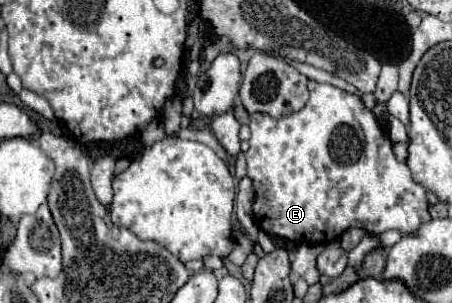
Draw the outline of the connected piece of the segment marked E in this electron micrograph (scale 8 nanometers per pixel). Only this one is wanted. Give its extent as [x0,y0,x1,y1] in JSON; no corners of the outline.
[247,81,431,243]

